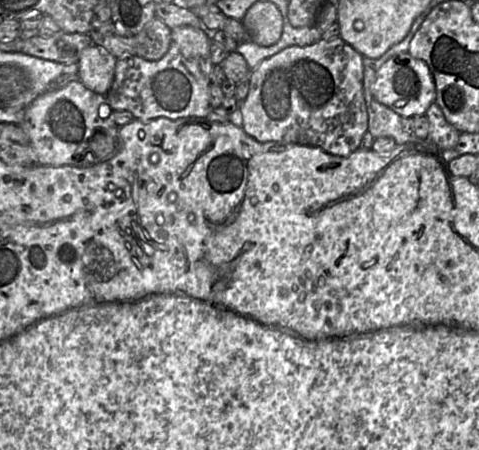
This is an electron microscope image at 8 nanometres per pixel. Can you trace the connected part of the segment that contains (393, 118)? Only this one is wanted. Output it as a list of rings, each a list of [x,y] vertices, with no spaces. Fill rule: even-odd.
[[[382,64],[371,66],[370,90],[366,90],[366,98],[364,98],[367,112],[367,132],[375,139],[379,137],[391,137],[397,145],[420,145],[426,143],[425,140],[420,140],[415,135],[405,133],[401,128],[402,117],[374,99],[372,84],[381,66]]]

